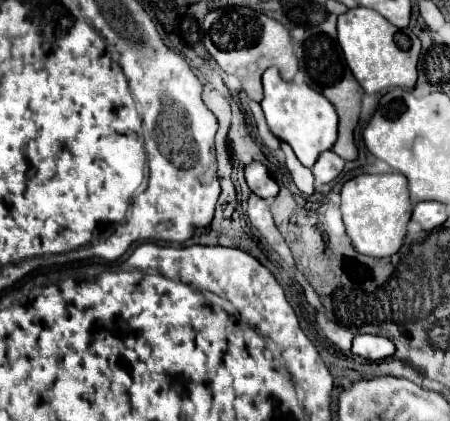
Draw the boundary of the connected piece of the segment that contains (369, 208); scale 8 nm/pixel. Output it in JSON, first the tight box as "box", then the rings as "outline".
{"box":[340,173,412,257],"outline":[[[402,173],[358,175],[344,183],[340,195],[340,211],[344,217],[346,233],[358,253],[370,257],[390,257],[402,247],[402,241],[406,237],[406,225],[412,215],[408,179]]]}

